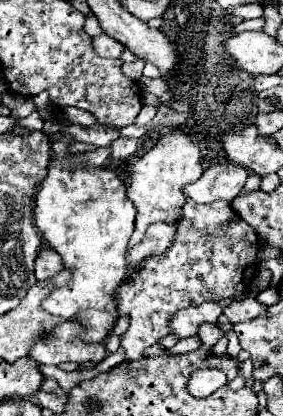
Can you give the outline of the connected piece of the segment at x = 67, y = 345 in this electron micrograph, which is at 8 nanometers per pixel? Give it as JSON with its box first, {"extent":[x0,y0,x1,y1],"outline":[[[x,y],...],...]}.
{"extent":[30,322,108,364],"outline":[[[64,322],[56,326],[44,340],[34,344],[30,350],[30,358],[38,364],[64,364],[64,362],[102,362],[108,356],[104,340],[100,342],[86,342],[82,334],[86,328],[78,322]]]}

